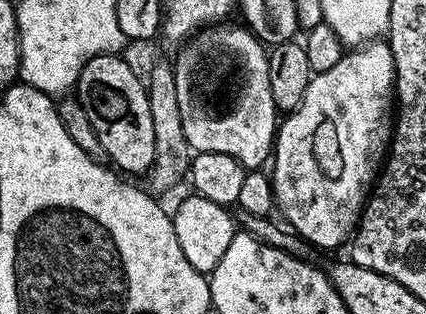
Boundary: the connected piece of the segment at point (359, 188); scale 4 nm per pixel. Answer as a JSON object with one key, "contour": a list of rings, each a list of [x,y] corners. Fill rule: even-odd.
{"contour":[[[375,40],[358,52],[348,53],[337,64],[333,64],[329,72],[314,75],[305,88],[303,103],[290,111],[284,117],[287,118],[284,122],[282,119],[273,143],[275,167],[269,170],[271,188],[278,213],[283,213],[288,224],[295,229],[292,231],[303,241],[311,243],[312,247],[324,246],[331,250],[343,241],[346,243],[358,227],[377,178],[375,158],[382,159],[389,150],[393,126],[389,114],[387,118],[383,94],[390,95],[392,90],[391,47],[386,41]]]}

